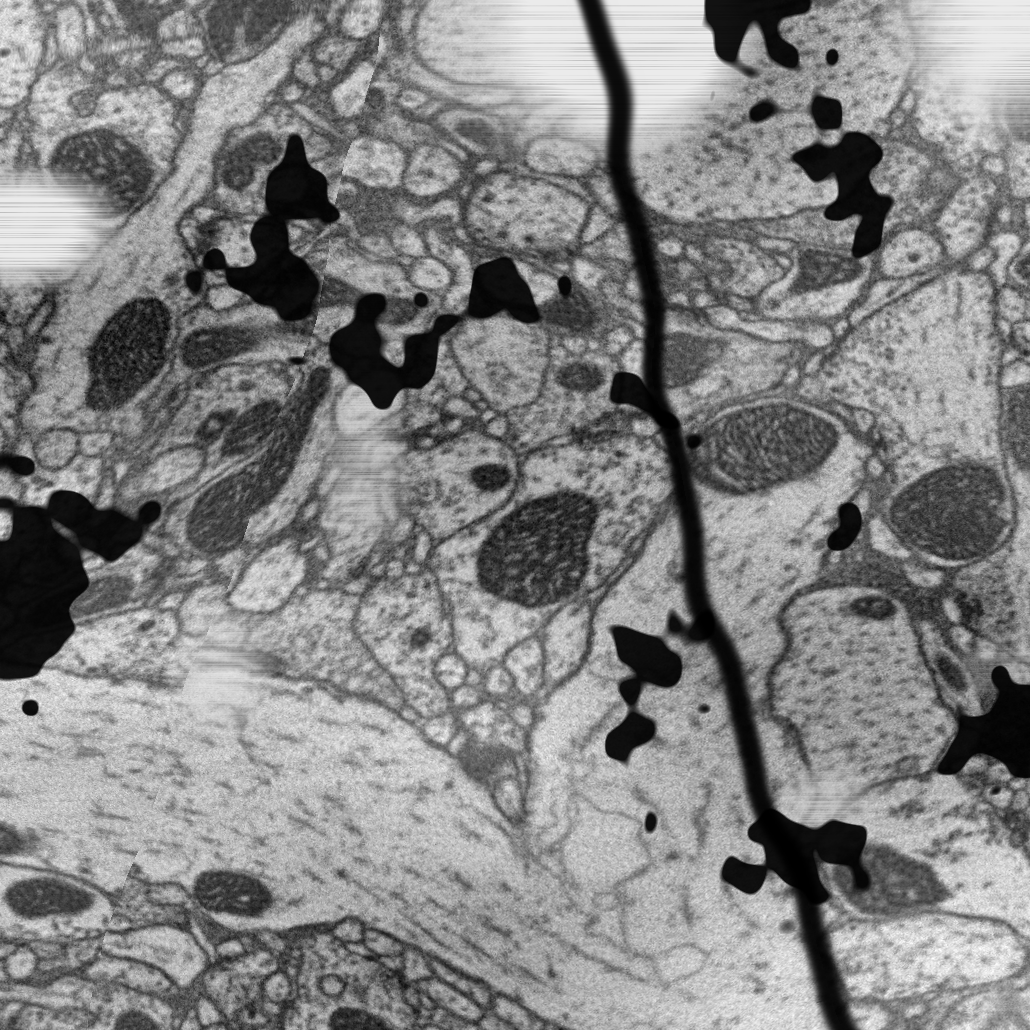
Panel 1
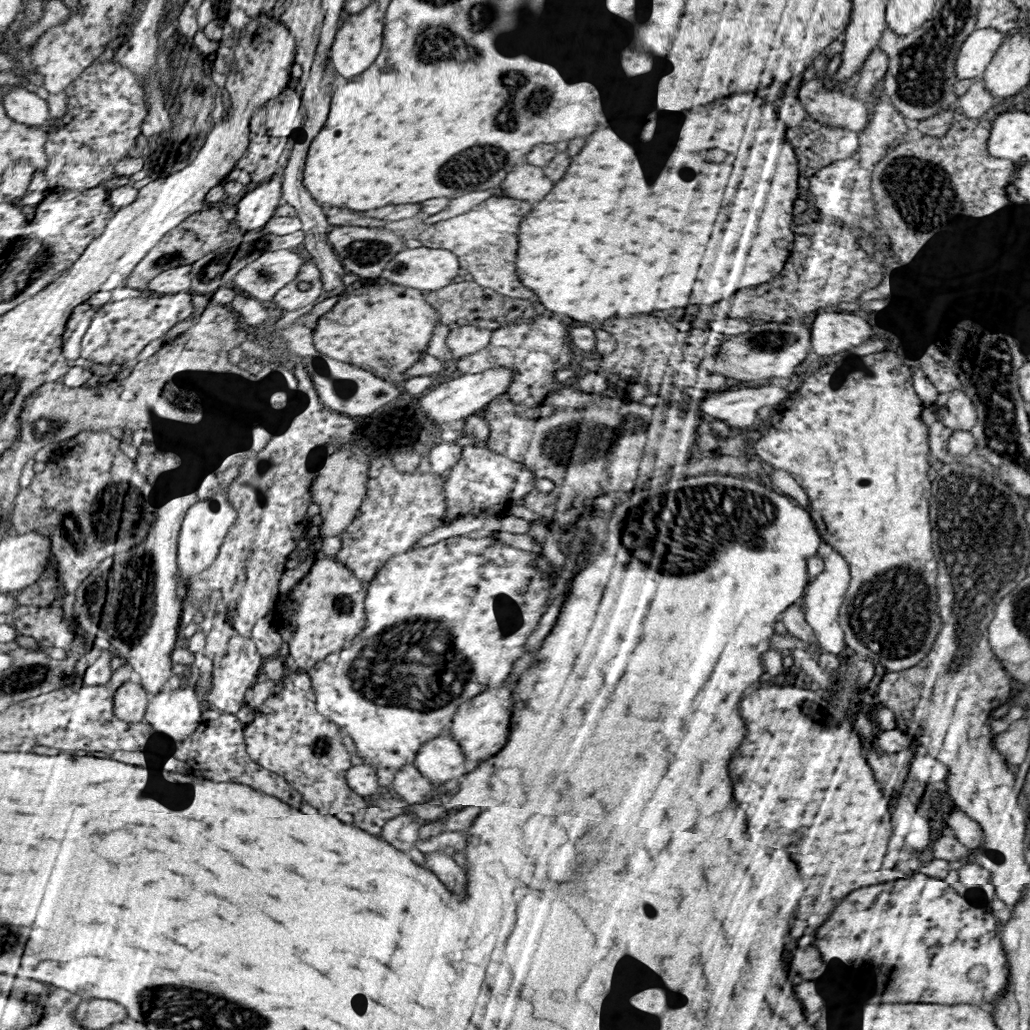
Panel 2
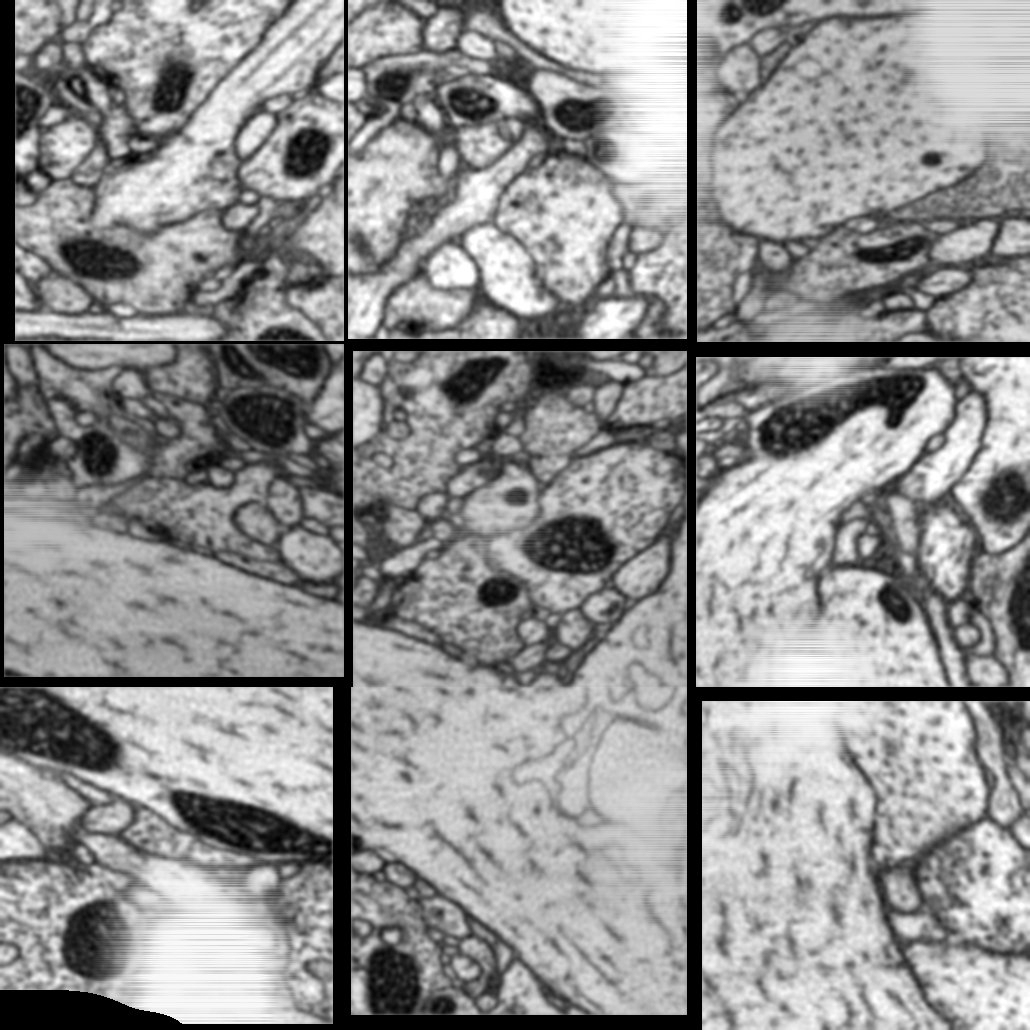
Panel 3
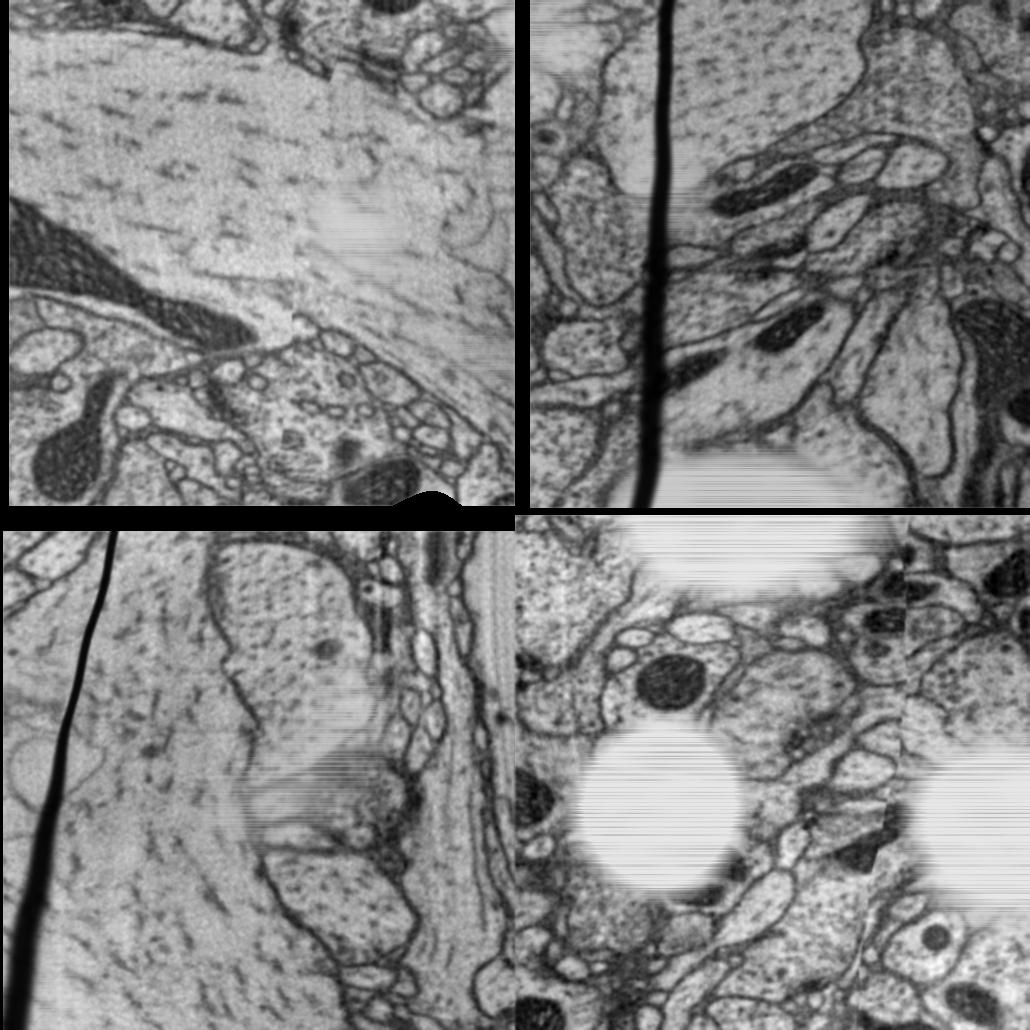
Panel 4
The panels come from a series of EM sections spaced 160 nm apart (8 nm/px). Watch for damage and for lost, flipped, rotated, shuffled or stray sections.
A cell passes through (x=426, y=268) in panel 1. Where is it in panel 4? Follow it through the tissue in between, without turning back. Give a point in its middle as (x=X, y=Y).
(x=859, y=771)

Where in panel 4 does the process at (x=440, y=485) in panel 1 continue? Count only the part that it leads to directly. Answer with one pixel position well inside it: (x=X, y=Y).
(x=922, y=951)

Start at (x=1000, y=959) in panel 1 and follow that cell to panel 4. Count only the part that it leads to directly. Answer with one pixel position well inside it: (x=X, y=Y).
(x=357, y=914)

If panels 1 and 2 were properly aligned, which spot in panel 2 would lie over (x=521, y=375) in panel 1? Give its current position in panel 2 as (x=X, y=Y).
(x=347, y=490)

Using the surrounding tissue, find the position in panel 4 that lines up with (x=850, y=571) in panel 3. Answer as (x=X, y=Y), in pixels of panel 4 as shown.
(x=260, y=539)

